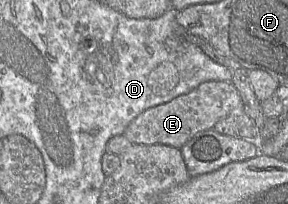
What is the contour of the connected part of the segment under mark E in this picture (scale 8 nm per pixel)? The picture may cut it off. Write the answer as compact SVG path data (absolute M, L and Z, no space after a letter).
M207 81L187 94L180 95L169 102L145 110L126 127L123 135L132 144L162 144L181 149L182 146L196 134L212 129L219 120L227 117L232 111L238 108L243 108L243 102L238 90L232 82Z

